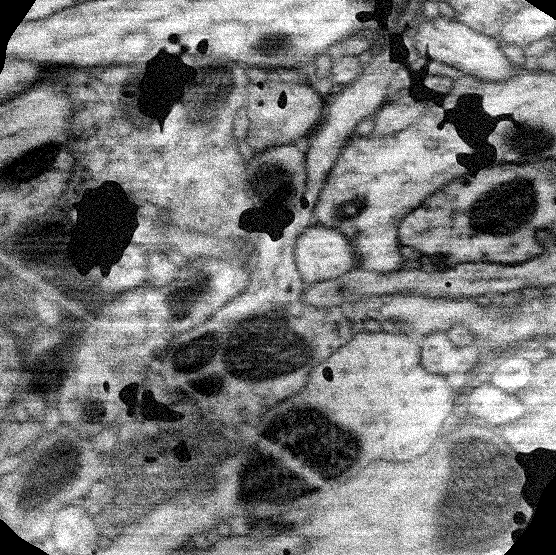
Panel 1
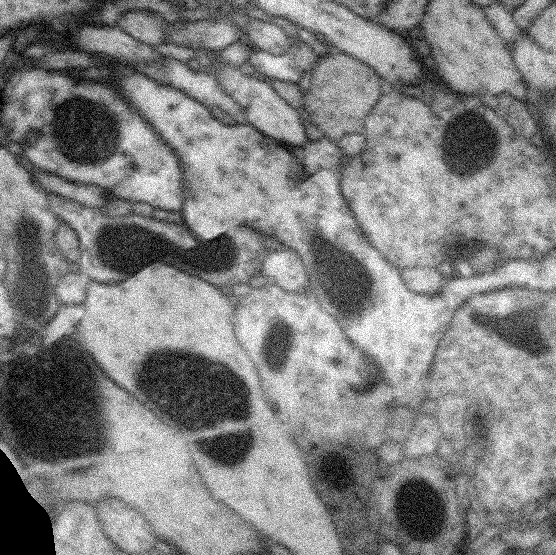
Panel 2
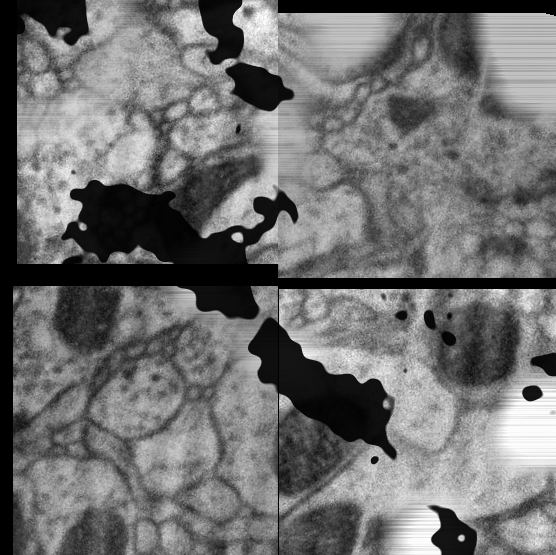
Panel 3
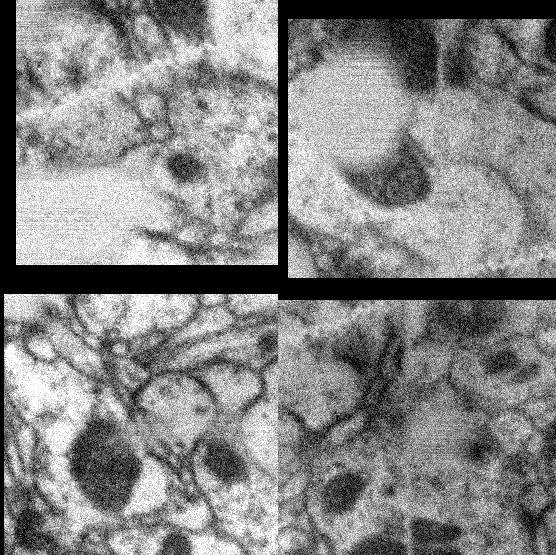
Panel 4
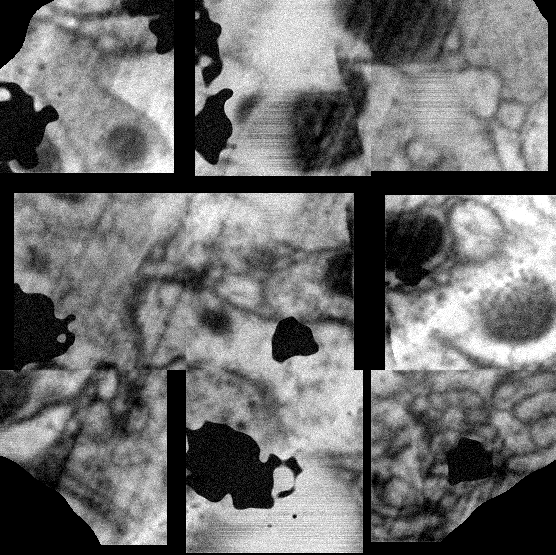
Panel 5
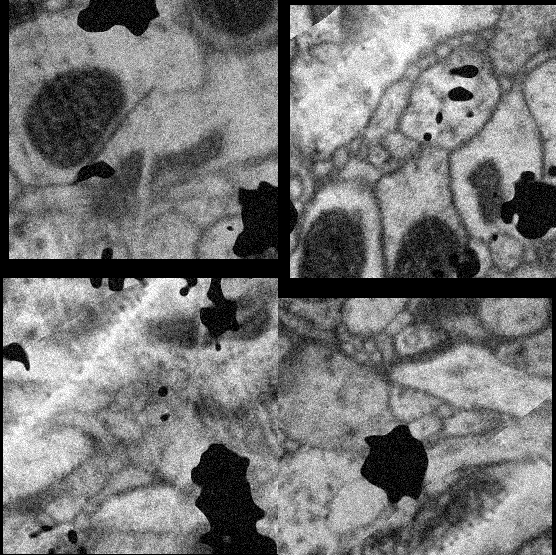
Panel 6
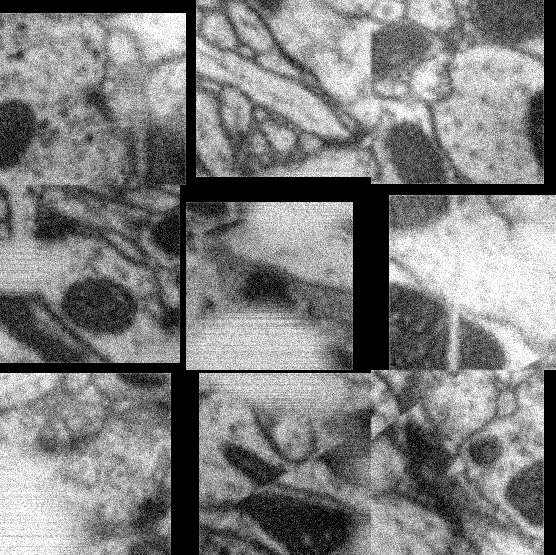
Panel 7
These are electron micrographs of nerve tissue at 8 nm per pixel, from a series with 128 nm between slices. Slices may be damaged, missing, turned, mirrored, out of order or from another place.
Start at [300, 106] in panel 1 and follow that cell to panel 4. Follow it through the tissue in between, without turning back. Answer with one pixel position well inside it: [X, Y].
[80, 130]

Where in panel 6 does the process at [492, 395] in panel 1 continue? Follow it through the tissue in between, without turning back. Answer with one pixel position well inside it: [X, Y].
[505, 253]

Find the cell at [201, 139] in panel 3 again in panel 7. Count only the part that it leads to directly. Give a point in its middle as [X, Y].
[306, 112]

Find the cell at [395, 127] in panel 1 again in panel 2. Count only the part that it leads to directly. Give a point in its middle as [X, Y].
[114, 40]

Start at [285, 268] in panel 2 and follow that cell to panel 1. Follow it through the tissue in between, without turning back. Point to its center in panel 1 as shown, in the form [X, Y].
[323, 252]

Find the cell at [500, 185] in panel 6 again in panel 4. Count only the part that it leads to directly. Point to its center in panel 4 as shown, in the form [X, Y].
[232, 386]

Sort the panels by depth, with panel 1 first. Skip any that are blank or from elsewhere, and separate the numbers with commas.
1, 7, 2, 5, 4, 3, 6

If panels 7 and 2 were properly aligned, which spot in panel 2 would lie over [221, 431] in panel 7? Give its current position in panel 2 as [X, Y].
[218, 211]

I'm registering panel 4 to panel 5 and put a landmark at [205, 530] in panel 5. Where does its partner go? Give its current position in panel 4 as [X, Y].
[160, 217]

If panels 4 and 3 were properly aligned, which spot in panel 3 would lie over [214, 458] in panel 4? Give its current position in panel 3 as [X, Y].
[187, 372]

